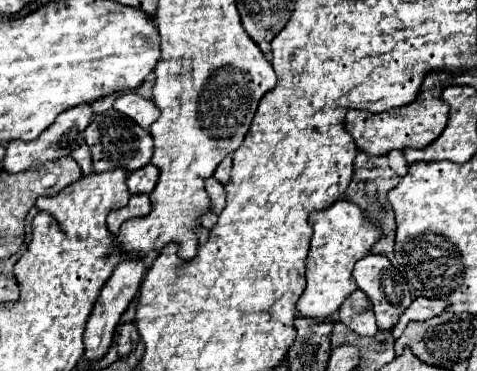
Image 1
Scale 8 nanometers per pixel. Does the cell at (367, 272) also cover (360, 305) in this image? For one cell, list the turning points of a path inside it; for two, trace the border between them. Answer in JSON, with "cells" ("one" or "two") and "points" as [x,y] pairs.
{"cells":"two","points":[[358,288],[371,300],[376,324],[380,330]]}

